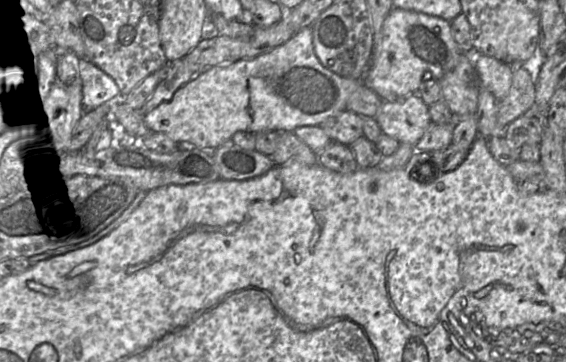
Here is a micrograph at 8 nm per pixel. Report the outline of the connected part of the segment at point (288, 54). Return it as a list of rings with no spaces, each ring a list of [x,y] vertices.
[[[308,26],[270,52],[209,68],[180,87],[170,101],[146,113],[143,121],[150,132],[163,133],[179,146],[218,148],[231,141],[232,136],[239,131],[293,132],[301,126],[318,126],[328,117],[345,111],[349,96],[362,83],[363,78],[341,77],[321,65],[314,53],[312,28]]]

